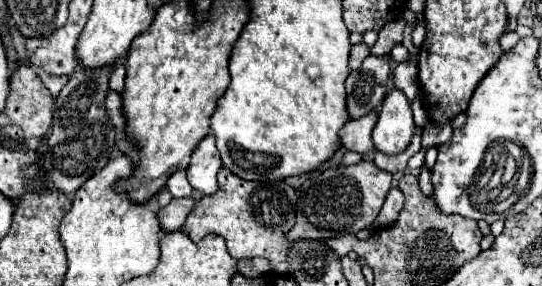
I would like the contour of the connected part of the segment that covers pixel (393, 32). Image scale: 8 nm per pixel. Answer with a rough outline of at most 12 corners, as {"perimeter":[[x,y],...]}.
{"perimeter":[[403,17],[379,31],[371,55],[389,55],[403,39]]}

